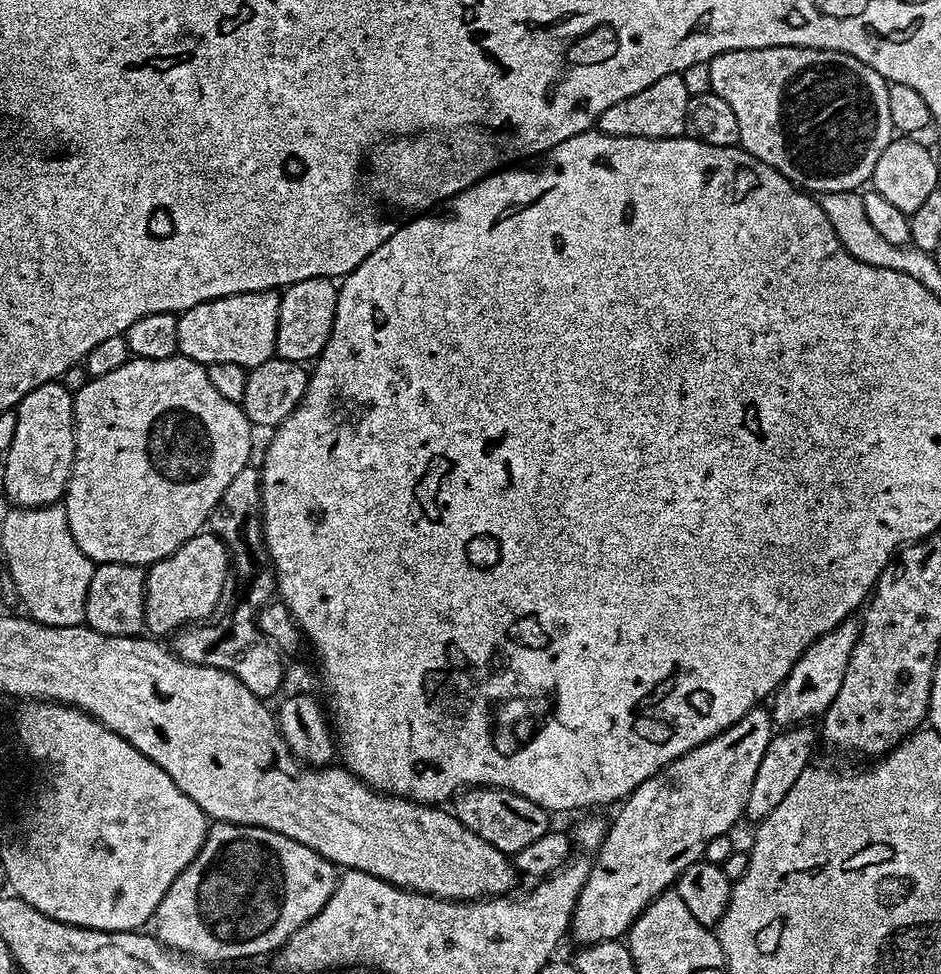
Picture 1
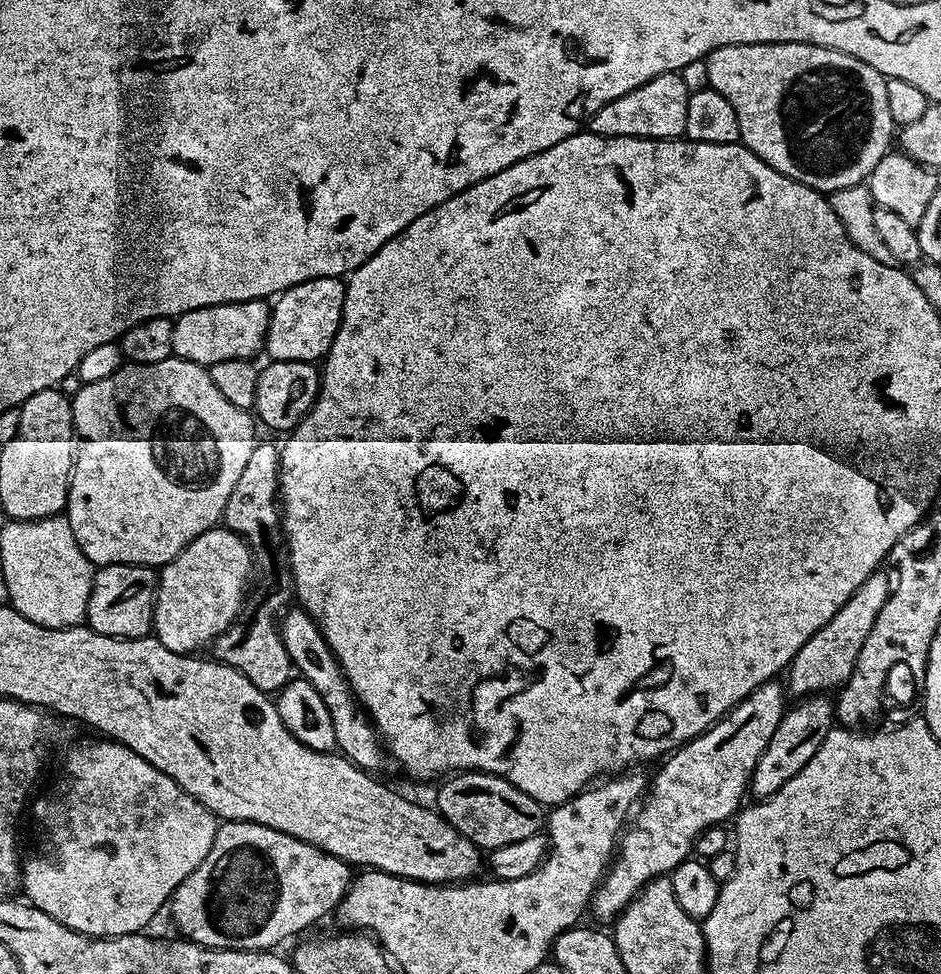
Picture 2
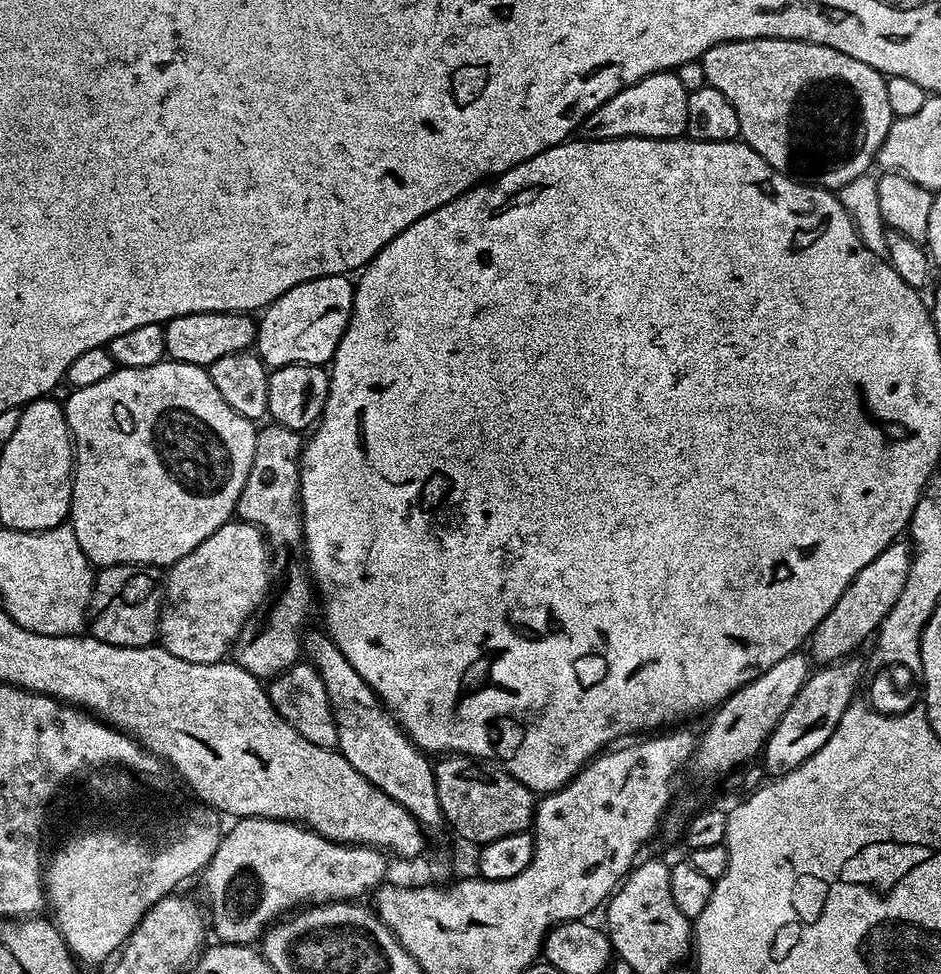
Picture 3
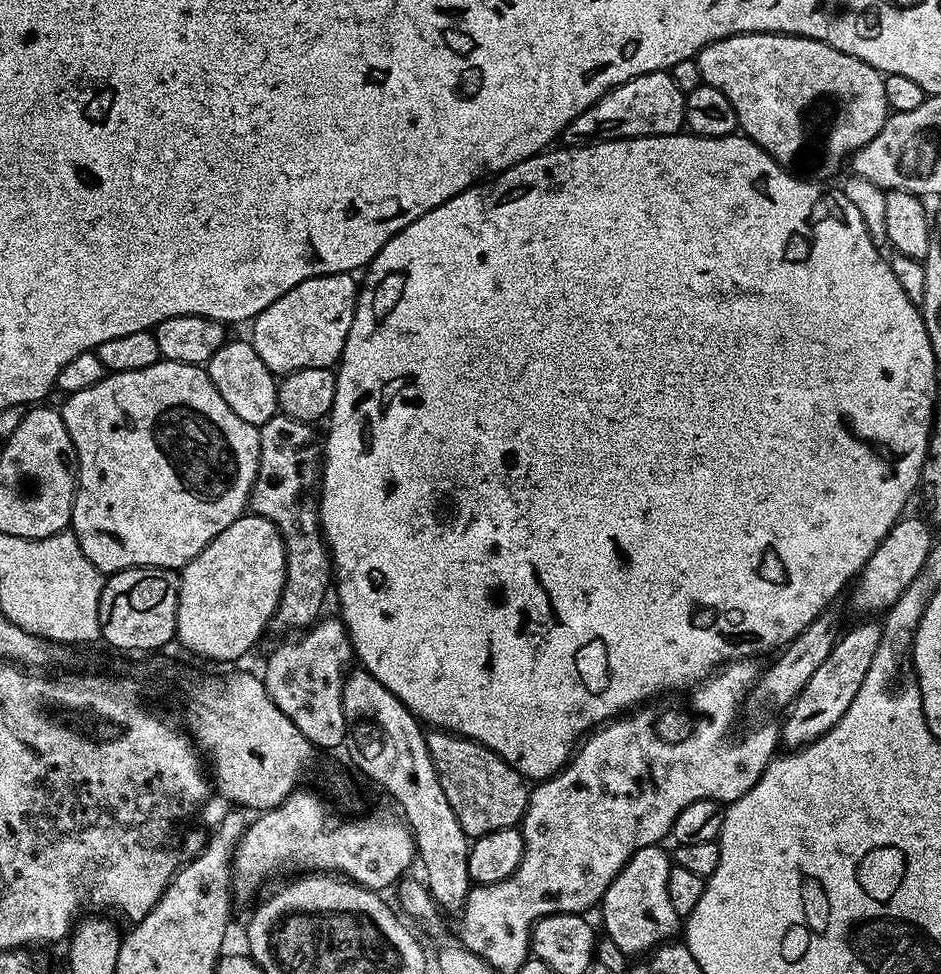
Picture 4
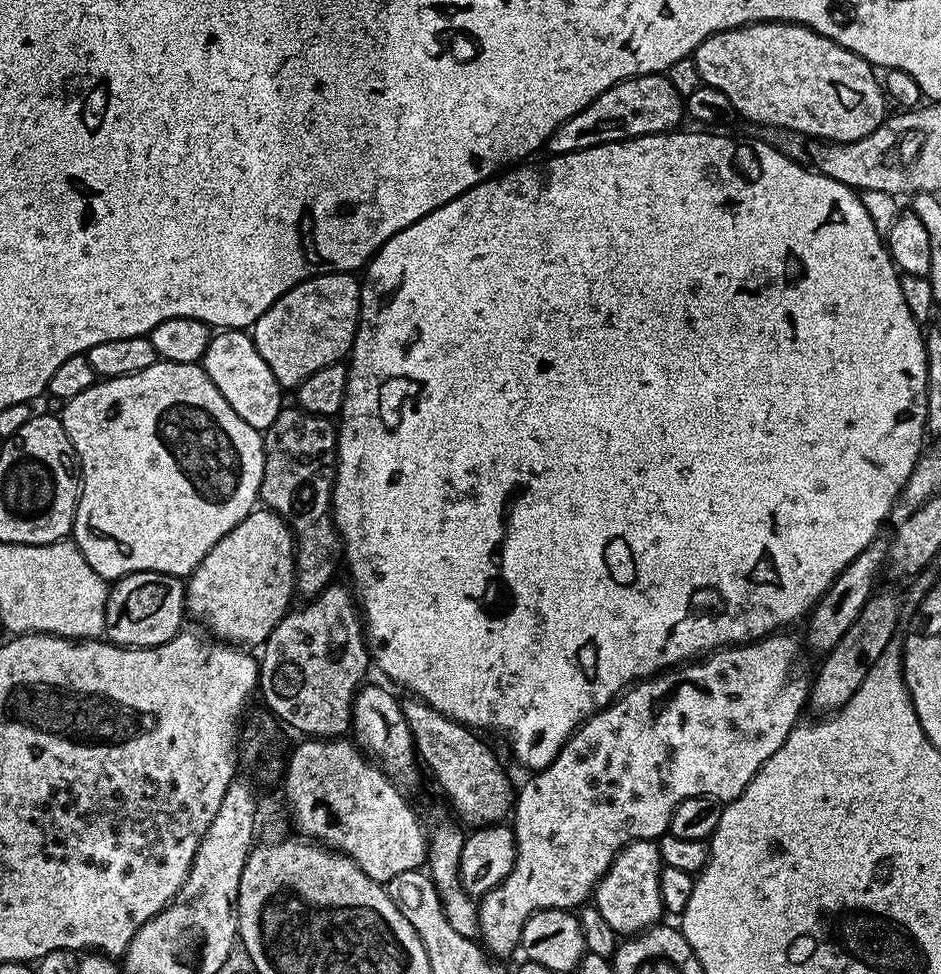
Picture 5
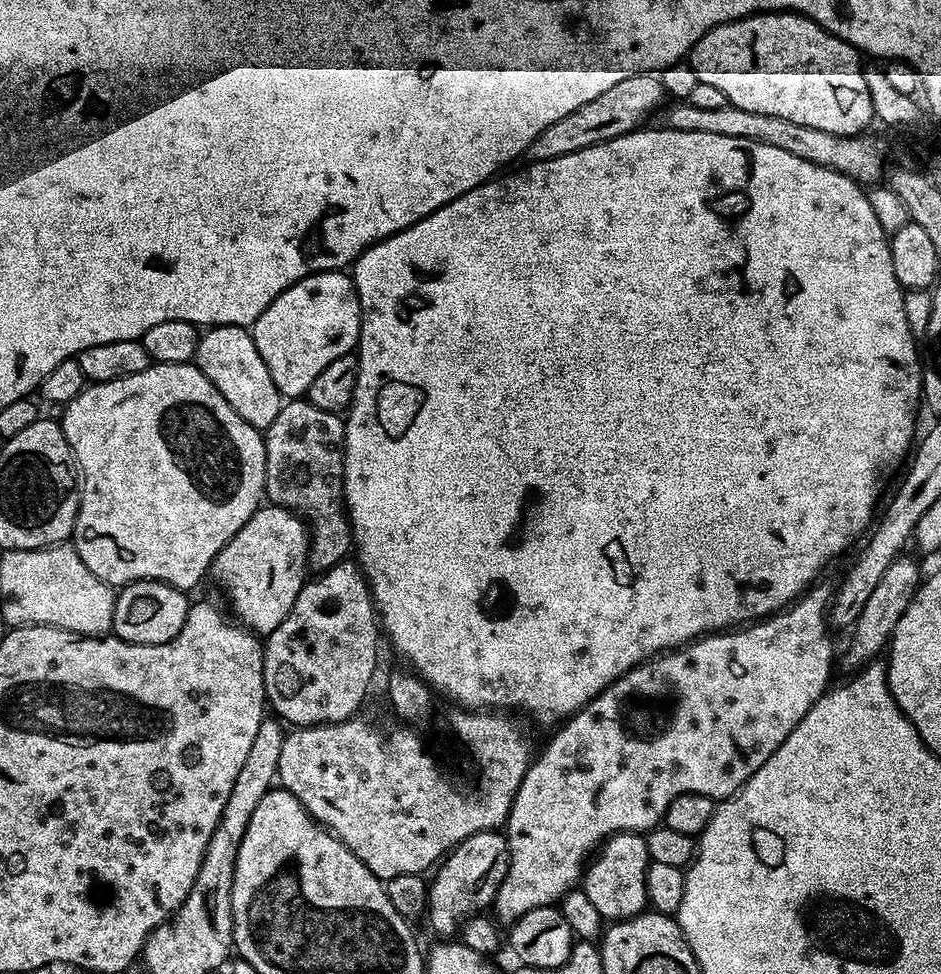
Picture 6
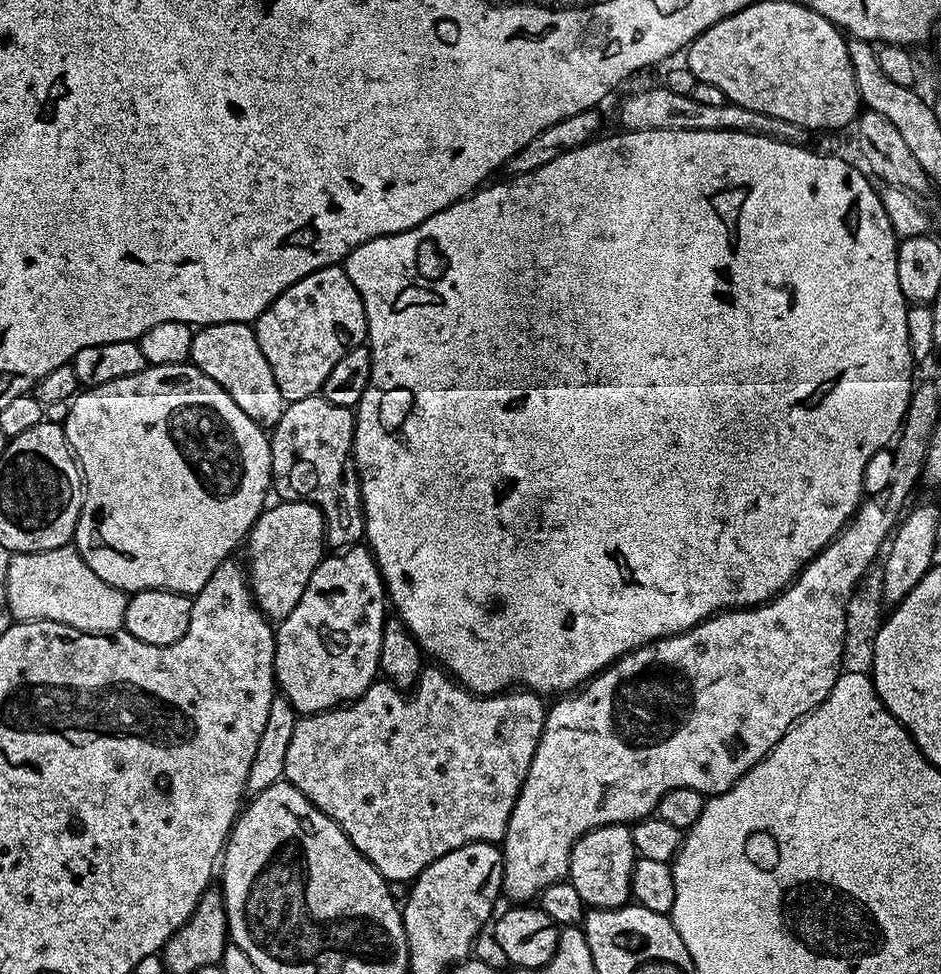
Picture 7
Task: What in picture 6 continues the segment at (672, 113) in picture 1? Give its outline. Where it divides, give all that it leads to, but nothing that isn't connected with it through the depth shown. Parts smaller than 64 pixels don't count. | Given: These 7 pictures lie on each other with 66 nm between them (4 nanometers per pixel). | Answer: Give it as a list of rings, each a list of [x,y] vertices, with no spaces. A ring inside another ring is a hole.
[[[640,72],[630,78],[622,78],[618,86],[610,86],[610,90],[598,94],[586,102],[586,106],[578,106],[574,114],[566,114],[566,118],[558,118],[534,138],[528,147],[526,156],[529,161],[562,158],[562,154],[574,154],[583,148],[600,144],[603,140],[618,138],[627,132],[637,131],[649,123],[652,115],[659,113],[665,107],[666,97],[659,75],[651,72]]]

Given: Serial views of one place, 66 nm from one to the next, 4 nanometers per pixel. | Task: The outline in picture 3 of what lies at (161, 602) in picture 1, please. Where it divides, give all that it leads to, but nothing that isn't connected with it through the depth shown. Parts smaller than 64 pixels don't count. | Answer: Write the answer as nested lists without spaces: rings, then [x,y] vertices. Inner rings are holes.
[[[233,518],[218,530],[214,530],[210,538],[198,542],[198,546],[190,550],[190,554],[186,554],[167,569],[164,611],[160,614],[159,643],[167,652],[174,654],[174,658],[182,658],[186,662],[221,663],[231,653],[233,644],[240,637],[240,631],[248,627],[257,615],[256,607],[263,602],[264,595],[268,592],[271,567],[273,568],[268,541],[264,539],[263,532],[253,524]]]

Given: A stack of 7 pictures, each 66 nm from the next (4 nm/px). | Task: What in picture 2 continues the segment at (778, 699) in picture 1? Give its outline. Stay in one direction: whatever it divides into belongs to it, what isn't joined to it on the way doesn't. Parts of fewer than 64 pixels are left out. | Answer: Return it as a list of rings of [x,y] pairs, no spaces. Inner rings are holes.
[[[887,571],[871,572],[854,590],[854,594],[850,594],[838,614],[834,614],[834,618],[830,618],[830,622],[826,622],[826,626],[822,626],[822,630],[818,630],[818,634],[814,634],[810,642],[798,650],[786,669],[786,692],[789,697],[812,698],[817,694],[828,694],[831,688],[839,689],[848,681],[854,670],[854,662],[858,662],[858,654],[862,654],[862,642],[866,642],[870,626],[874,626],[874,618],[878,618],[878,610],[886,606],[889,587],[890,576]]]

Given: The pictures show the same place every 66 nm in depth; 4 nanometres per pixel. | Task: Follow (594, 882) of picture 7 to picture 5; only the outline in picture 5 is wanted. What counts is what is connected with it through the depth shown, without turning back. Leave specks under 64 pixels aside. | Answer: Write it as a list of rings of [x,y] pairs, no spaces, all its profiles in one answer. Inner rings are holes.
[[[635,840],[614,858],[603,878],[596,883],[594,903],[621,937],[627,938],[661,923],[665,915],[660,897],[660,845],[654,840]]]

